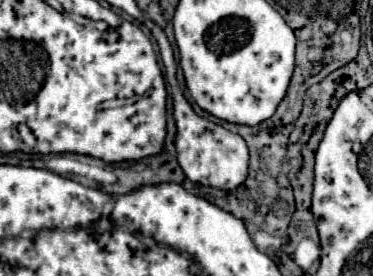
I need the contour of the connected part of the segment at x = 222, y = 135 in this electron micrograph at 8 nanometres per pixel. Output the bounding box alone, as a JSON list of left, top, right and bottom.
[150,20,248,190]

